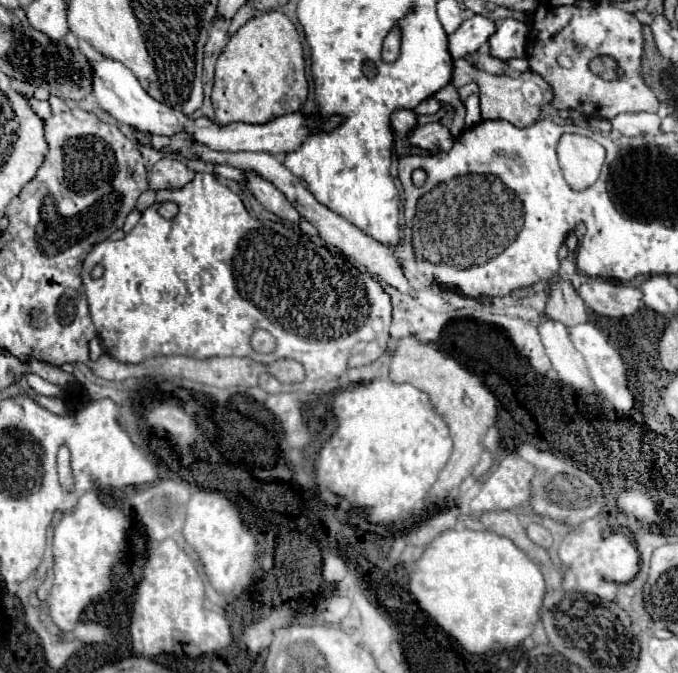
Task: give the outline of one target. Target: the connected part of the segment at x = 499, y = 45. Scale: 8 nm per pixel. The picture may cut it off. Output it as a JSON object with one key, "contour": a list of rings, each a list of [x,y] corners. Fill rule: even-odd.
{"contour":[[[508,17],[508,19],[500,19],[496,27],[498,31],[488,41],[492,55],[502,61],[508,61],[512,57],[524,57],[528,31],[530,31],[528,23]]]}

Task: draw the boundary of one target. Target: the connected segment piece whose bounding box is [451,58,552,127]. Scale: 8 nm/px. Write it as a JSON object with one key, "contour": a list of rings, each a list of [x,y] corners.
{"contour":[[[465,58],[454,60],[452,85],[458,89],[469,81],[476,81],[480,87],[480,109],[482,109],[484,119],[504,119],[518,127],[528,127],[540,117],[542,106],[550,104],[552,101],[552,91],[546,85],[546,81],[537,73],[532,73],[530,69],[526,73],[522,73],[520,77],[490,75],[490,73],[484,73],[484,71],[469,66],[469,62]]]}

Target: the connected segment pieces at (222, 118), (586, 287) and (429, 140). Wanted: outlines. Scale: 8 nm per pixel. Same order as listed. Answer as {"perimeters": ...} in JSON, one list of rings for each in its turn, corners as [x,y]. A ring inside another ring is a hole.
{"perimeters":[[[[268,11],[260,17],[248,19],[236,31],[236,35],[226,43],[222,55],[218,57],[214,91],[212,91],[212,105],[216,111],[218,123],[232,123],[232,121],[268,123],[276,117],[296,113],[306,101],[306,95],[308,95],[308,83],[304,77],[302,43],[300,43],[298,31],[292,25],[292,21],[280,11]]],[[[590,279],[580,285],[578,293],[592,311],[604,317],[632,315],[644,305],[636,287],[610,279]]],[[[428,123],[428,125],[416,127],[410,133],[410,143],[428,151],[428,153],[440,153],[440,151],[450,151],[452,149],[454,137],[444,125]]]]}

